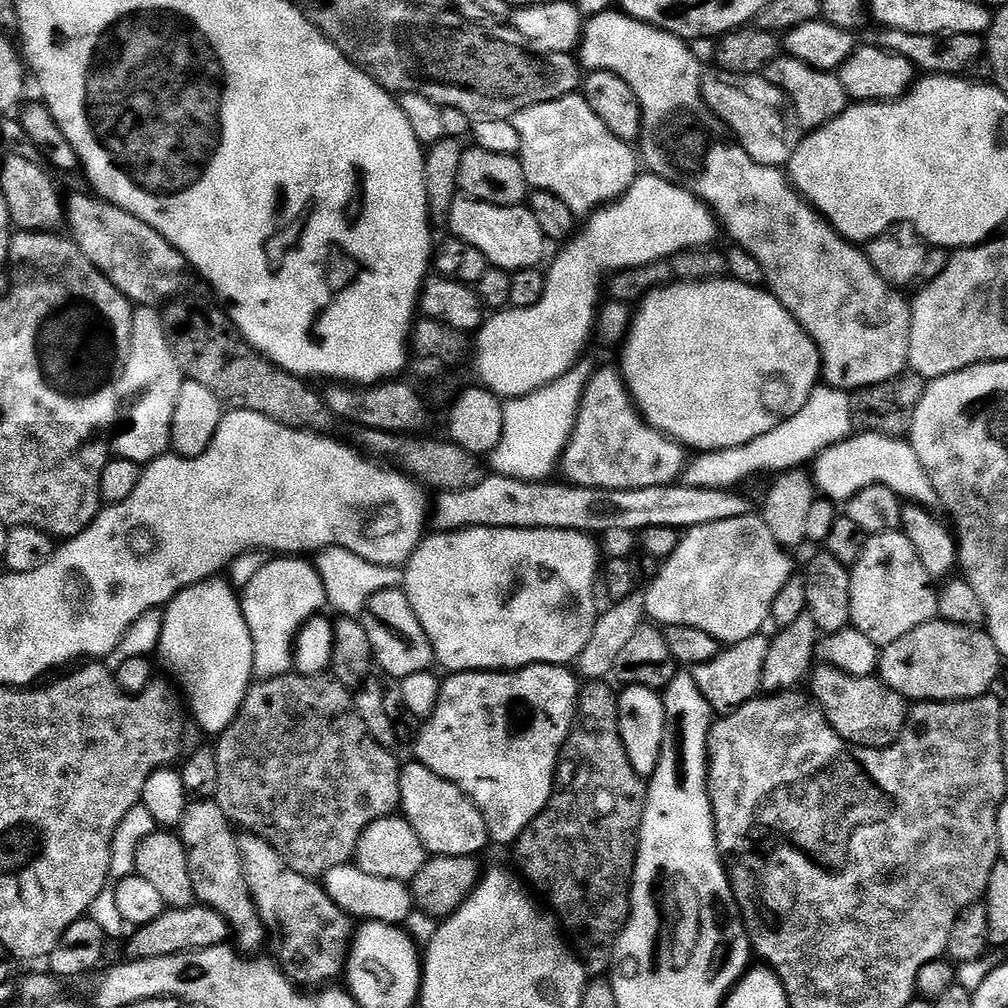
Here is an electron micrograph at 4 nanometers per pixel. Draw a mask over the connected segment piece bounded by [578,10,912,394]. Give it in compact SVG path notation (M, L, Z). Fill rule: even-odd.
M609 10L593 16L587 21L584 28L584 38L581 40L578 49L578 60L588 72L618 74L618 78L622 78L622 82L626 82L626 86L630 86L630 90L634 90L634 94L638 94L638 102L642 106L642 114L644 115L644 132L638 141L638 152L642 157L643 167L645 164L648 167L645 169L651 175L661 176L663 180L678 184L690 194L697 196L700 201L712 209L717 221L722 225L723 231L724 228L728 231L728 236L732 239L731 243L735 247L746 250L746 254L754 254L754 258L758 258L758 263L762 266L767 291L771 292L778 302L782 302L784 309L799 322L802 330L806 330L808 337L818 346L820 371L823 383L827 387L842 388L845 392L851 394L858 388L869 388L875 384L890 382L896 379L897 376L905 375L908 368L908 355L910 354L910 326L912 325L912 306L907 299L904 301L905 293L899 288L892 287L886 282L886 278L882 278L882 274L878 274L878 270L874 270L874 266L868 260L867 251L863 247L857 246L853 241L847 240L845 236L837 234L834 226L829 224L796 191L796 187L793 186L787 171L783 167L762 166L758 162L754 162L754 158L750 158L750 154L746 154L746 150L736 143L736 137L708 108L708 103L705 102L700 89L702 65L694 58L691 47L685 41L674 34L655 28L652 24L628 16L622 11Z

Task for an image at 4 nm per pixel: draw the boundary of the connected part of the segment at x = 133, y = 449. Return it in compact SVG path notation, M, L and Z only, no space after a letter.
M140 306L133 311L132 317L134 330L130 342L130 358L120 383L121 393L127 399L128 396L132 399L132 405L129 408L127 405L128 421L125 422L124 429L122 424L115 437L114 452L121 460L147 466L169 451L174 406L178 406L178 390L182 390L186 377L172 352L164 329L163 315L155 307Z

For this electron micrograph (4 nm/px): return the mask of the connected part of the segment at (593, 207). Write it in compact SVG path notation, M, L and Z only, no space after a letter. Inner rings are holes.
M573 94L566 98L558 98L554 102L530 106L511 117L511 121L514 130L518 130L518 138L522 138L518 155L526 170L529 185L538 192L558 194L558 198L562 198L562 202L566 202L566 206L574 210L577 218L587 218L612 201L619 200L626 194L626 190L630 190L637 178L637 149L622 138L610 134L610 130L606 130L606 125L602 123L602 118L598 118L598 114L590 110L583 95Z

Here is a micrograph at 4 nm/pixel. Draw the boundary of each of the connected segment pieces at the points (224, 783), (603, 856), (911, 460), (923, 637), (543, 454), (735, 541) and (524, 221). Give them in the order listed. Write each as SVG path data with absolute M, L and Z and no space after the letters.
M293 670L286 676L253 683L234 722L215 741L214 751L218 758L218 790L214 799L218 806L222 806L222 814L226 814L228 821L237 829L253 832L258 838L266 838L266 842L270 842L270 846L274 846L274 850L286 858L290 867L303 876L323 878L330 870L334 870L334 866L349 863L355 857L358 838L362 838L366 826L393 815L400 806L401 761L396 761L395 751L381 746L370 730L366 730L366 722L362 722L358 714L353 693L328 674L302 676Z
M588 682L581 687L580 701L576 707L576 723L572 726L572 733L569 734L568 741L564 743L564 750L560 754L560 763L556 765L556 785L552 787L552 796L548 800L547 806L542 810L542 814L538 814L538 818L534 818L534 822L530 822L530 826L526 826L526 830L514 845L516 860L520 863L521 870L524 871L525 877L523 876L523 879L537 893L540 891L552 903L553 909L551 908L551 911L554 913L559 927L566 933L585 973L592 978L603 977L611 969L616 943L626 926L629 914L632 913L632 875L636 869L636 849L640 847L640 823L644 817L644 806L648 802L648 785L645 777L638 775L634 766L630 766L630 758L626 758L626 746L622 742L620 723L618 722L620 697L617 689L612 689L610 685L611 683L608 682Z
M877 432L853 434L841 444L827 448L814 461L814 483L821 497L833 502L846 502L854 498L866 486L881 484L897 492L908 502L925 506L937 503L936 491L907 439L895 436L883 436Z
M939 618L902 634L898 642L883 645L879 679L908 702L925 700L973 700L989 695L1000 676L1002 657L983 627L954 626Z
M581 362L562 374L562 378L542 386L537 392L509 399L503 405L502 438L490 454L491 471L515 480L547 481L551 477L548 475L555 468L557 471L561 463L564 447L572 436L580 403L593 371L593 365Z
M756 514L689 528L681 535L678 550L661 563L654 582L647 585L647 619L668 628L694 626L694 630L706 630L724 646L759 636L765 631L764 623L769 623L774 598L794 575L788 556L770 534L770 526Z
M463 194L457 195L446 221L451 235L470 242L470 246L486 254L489 265L507 272L521 272L527 268L540 268L544 260L546 241L542 226L534 219L527 206L490 206L490 202L478 202Z

